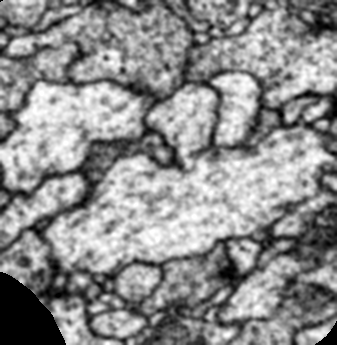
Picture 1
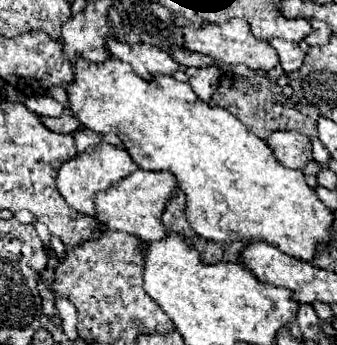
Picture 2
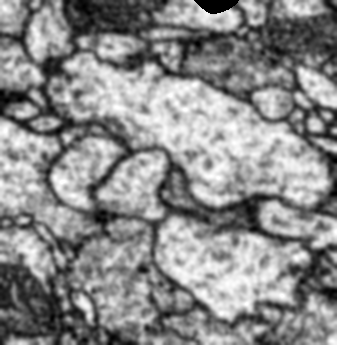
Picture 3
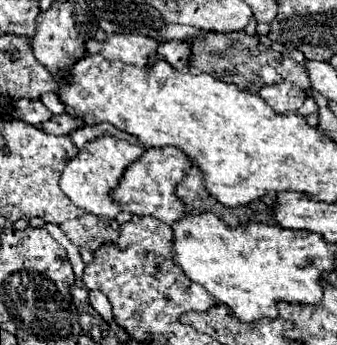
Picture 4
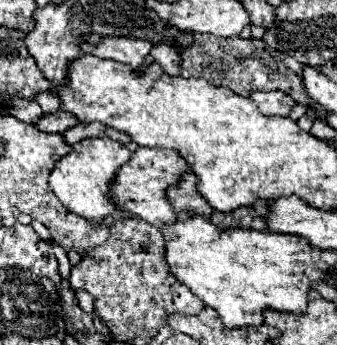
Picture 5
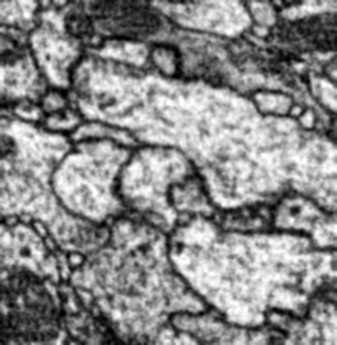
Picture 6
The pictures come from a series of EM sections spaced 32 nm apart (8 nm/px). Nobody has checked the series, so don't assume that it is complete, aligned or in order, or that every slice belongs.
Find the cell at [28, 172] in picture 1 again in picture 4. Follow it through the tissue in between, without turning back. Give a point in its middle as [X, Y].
[249, 269]

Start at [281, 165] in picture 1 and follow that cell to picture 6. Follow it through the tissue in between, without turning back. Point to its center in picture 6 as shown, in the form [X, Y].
[245, 159]

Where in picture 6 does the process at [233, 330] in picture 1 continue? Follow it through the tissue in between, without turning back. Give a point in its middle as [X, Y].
[263, 12]

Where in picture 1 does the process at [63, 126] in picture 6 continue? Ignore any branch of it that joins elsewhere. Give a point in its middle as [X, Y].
[291, 113]

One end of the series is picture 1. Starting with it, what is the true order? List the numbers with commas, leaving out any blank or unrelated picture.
1, 2, 3, 4, 5, 6

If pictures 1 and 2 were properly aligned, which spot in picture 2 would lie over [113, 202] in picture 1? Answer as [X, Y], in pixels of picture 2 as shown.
[240, 215]

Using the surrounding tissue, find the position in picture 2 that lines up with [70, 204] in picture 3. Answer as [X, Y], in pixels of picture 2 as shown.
[74, 208]

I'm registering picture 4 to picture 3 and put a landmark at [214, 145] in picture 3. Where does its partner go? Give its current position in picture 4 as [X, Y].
[225, 142]

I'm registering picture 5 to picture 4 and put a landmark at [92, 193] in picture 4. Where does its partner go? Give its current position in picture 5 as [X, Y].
[80, 192]

